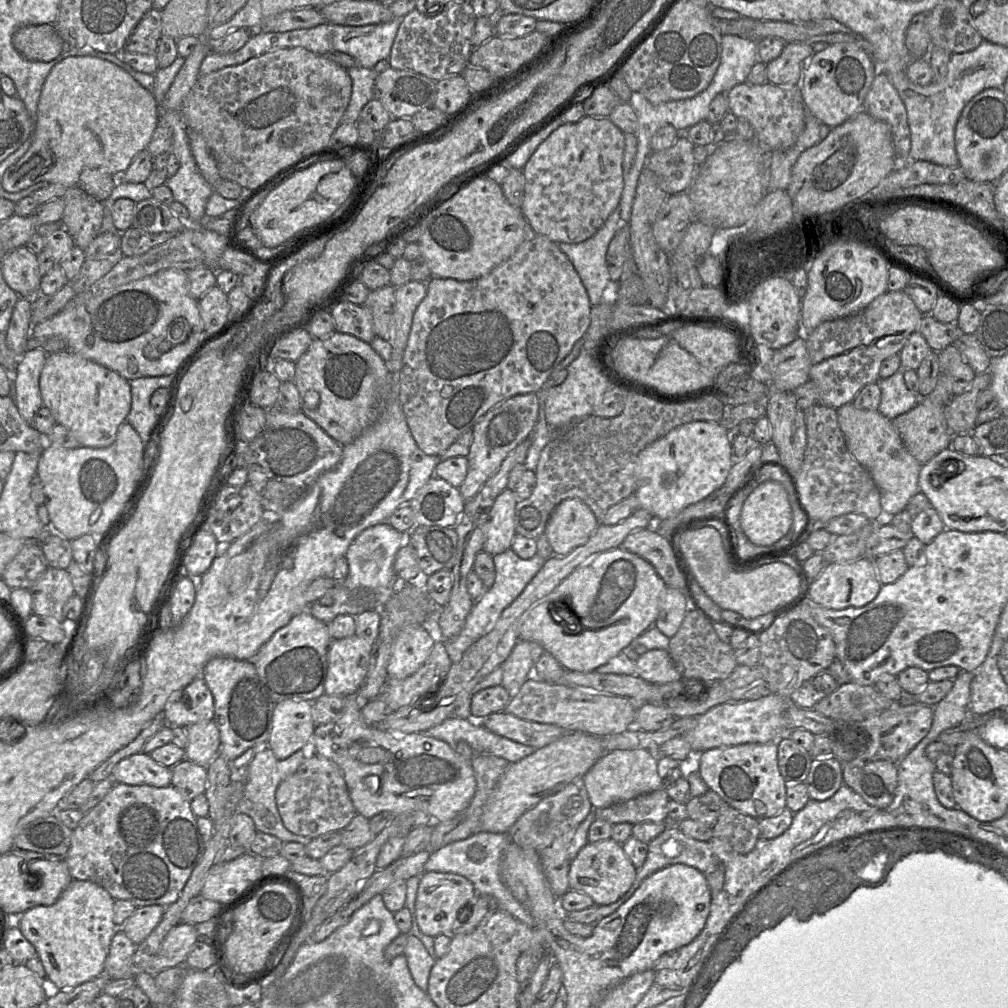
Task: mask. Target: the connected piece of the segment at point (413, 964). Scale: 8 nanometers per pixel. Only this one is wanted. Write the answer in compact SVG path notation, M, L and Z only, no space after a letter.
M407 935L407 944L403 954L414 982L424 992L428 990L428 980L435 963L423 943L414 935Z

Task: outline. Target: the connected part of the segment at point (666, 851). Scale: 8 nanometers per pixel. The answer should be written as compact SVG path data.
M669 825L665 831L648 843L647 857L643 865L637 869L633 883L629 890L623 895L620 903L622 902L623 904L629 900L645 878L670 865L677 863L686 864L696 868L700 872L703 870L710 873L715 870L711 869L711 867L713 867L716 862L721 862L721 860L718 859L718 853L728 851L728 849L730 848L727 845L714 845L711 839L708 841L700 841L688 837L681 832L677 825Z

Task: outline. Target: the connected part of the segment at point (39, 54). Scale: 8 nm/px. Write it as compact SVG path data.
M54 24L19 27L13 34L12 43L21 56L29 61L52 61L64 49L64 41Z

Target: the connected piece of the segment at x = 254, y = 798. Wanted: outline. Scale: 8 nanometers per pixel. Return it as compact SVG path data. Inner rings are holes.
M267 747L256 753L247 768L247 778L244 794L238 804L238 812L248 815L254 822L256 830L273 835L285 842L298 842L307 845L312 838L296 835L290 832L283 824L282 818L276 806L276 790L281 782L292 775L304 762L306 756L302 750L298 750L288 758L279 760L273 751Z

